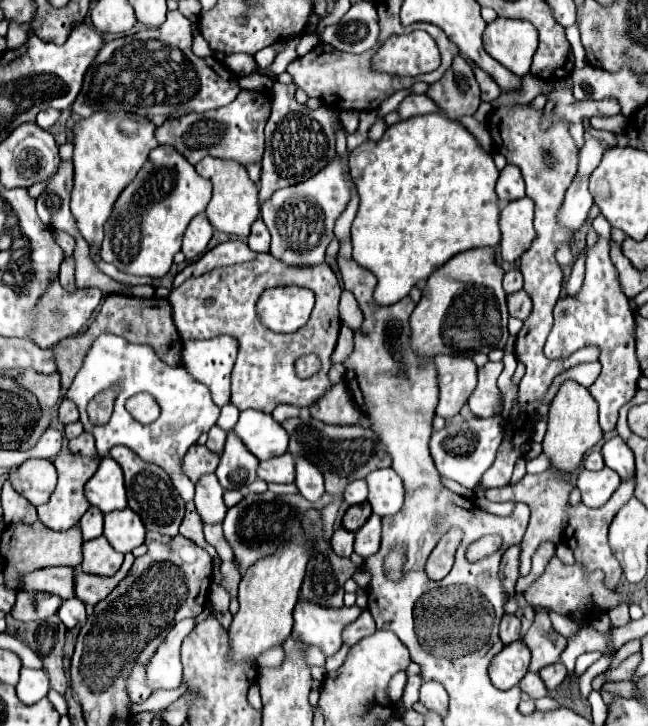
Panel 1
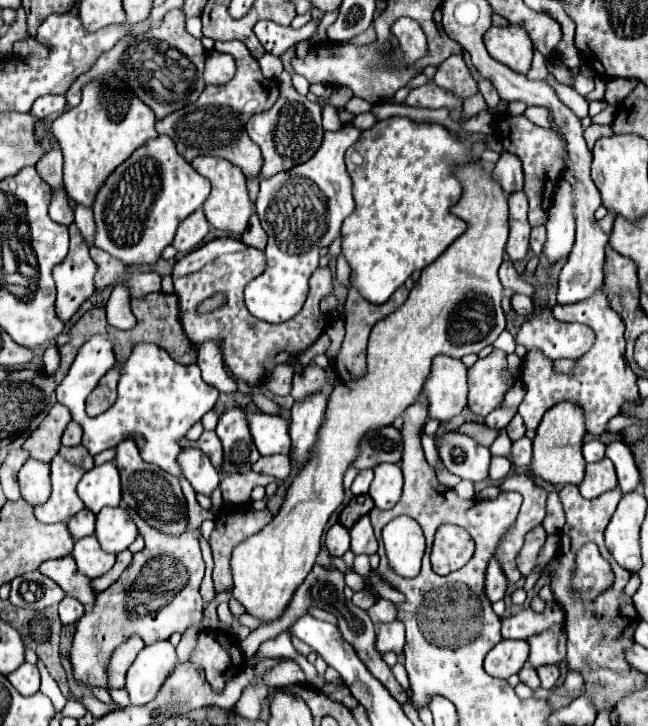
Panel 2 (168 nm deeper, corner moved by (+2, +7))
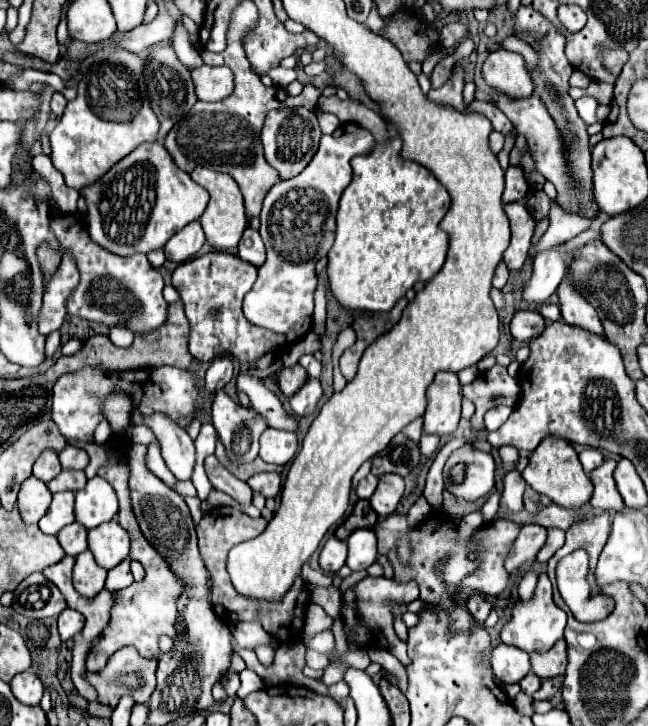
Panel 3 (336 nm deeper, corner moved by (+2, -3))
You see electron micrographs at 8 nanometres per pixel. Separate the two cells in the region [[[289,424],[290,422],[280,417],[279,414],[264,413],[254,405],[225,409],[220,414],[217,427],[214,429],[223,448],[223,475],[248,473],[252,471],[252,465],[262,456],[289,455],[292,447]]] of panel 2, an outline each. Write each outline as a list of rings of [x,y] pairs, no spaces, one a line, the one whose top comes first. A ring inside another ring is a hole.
[[[254,405],[243,407],[253,442],[261,456],[289,455],[292,447],[289,424],[280,415],[262,412]]]
[[[238,406],[225,409],[220,414],[214,432],[223,448],[223,475],[252,471],[252,465],[262,456],[253,442],[244,408]]]

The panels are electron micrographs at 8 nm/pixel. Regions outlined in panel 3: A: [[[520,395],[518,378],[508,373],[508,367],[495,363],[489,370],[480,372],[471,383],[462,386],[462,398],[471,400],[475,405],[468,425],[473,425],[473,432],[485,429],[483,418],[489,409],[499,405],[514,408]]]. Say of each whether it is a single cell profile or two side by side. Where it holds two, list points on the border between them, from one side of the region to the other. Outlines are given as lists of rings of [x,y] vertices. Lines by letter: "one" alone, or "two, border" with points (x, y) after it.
A: one

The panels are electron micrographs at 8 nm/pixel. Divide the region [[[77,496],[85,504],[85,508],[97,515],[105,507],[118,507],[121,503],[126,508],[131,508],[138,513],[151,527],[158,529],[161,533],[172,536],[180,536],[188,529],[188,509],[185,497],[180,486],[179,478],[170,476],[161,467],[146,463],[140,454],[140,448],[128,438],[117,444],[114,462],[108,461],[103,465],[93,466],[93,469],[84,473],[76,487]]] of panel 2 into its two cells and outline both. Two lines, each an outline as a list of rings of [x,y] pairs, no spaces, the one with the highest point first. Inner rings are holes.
[[[130,438],[117,444],[114,463],[120,473],[120,483],[122,488],[121,503],[124,504],[126,508],[134,509],[141,519],[144,519],[147,524],[158,529],[161,533],[172,536],[180,536],[185,533],[185,530],[188,529],[188,509],[180,486],[179,478],[170,476],[170,473],[166,473],[166,471],[157,465],[146,463],[141,458],[140,448],[138,448]]]
[[[112,461],[93,466],[84,473],[76,487],[85,508],[97,515],[105,507],[118,507],[122,502],[120,473]]]

